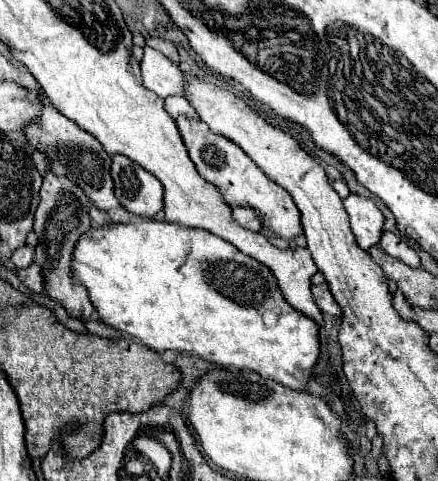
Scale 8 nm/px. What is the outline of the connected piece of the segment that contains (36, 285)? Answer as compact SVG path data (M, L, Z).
M32 263L32 265L26 267L26 269L18 269L16 275L20 277L20 281L22 281L32 293L42 293L44 283L42 283L42 275L40 275L40 267L38 267L38 265Z

